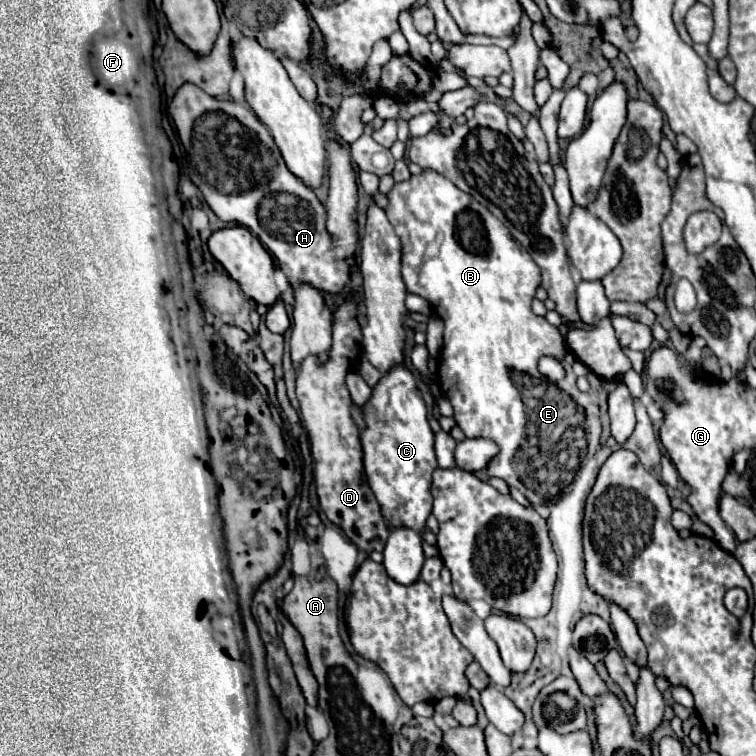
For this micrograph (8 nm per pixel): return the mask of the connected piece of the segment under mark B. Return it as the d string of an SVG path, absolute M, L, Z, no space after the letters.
M426 168L420 174L410 176L410 180L394 184L386 198L386 216L402 240L402 278L406 282L406 288L408 292L428 300L434 308L434 314L444 322L444 346L440 352L438 382L442 392L454 406L454 418L468 438L490 438L500 446L500 454L490 460L486 472L526 492L512 464L528 422L520 392L508 376L512 368L542 378L542 374L538 372L540 356L560 354L566 378L558 380L558 388L568 392L572 400L576 400L576 404L584 408L586 420L600 420L594 396L584 394L576 388L576 376L572 372L572 366L564 362L566 344L562 334L556 326L548 324L546 318L536 316L530 308L534 292L540 286L540 268L536 266L532 256L528 256L524 248L516 244L508 228L500 220L496 220L496 216L492 216L492 212L488 212L470 194L458 190L448 178L440 176L434 170Z

